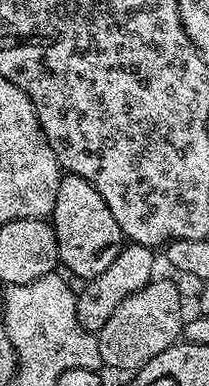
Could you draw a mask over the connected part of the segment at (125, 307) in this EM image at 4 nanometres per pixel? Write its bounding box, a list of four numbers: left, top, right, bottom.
[98,279,182,369]

